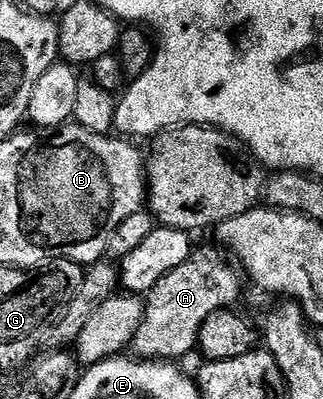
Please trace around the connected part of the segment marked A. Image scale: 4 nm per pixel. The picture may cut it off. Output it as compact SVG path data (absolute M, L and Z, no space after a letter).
M196 246L186 261L177 265L177 269L165 273L165 277L161 277L161 281L157 281L157 285L153 285L153 289L147 292L145 313L141 317L141 325L138 326L137 333L133 337L130 350L144 361L178 361L181 357L185 357L185 353L196 350L201 325L205 325L209 313L235 305L239 294L243 291L242 282L244 283L244 280L236 264L218 246Z

